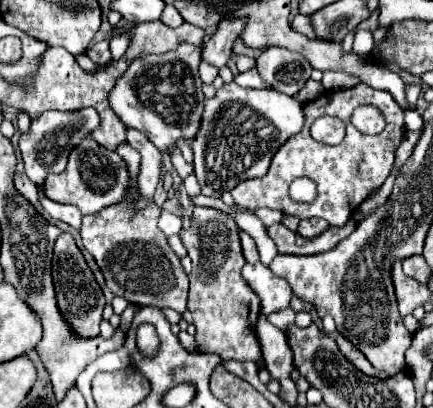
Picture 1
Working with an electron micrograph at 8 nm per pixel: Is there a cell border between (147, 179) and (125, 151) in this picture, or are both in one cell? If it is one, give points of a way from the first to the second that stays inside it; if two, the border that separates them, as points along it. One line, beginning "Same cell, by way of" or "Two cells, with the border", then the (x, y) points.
Two cells, with the border (126, 141), (133, 148), (135, 148), (135, 150), (137, 150), (137, 152), (139, 152), (139, 154), (141, 155), (140, 168), (137, 176), (137, 190)

